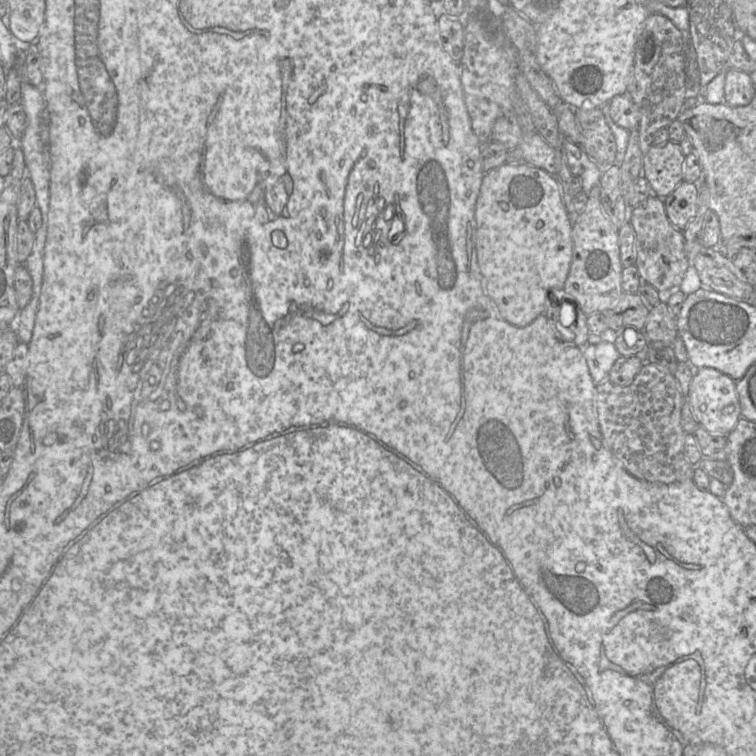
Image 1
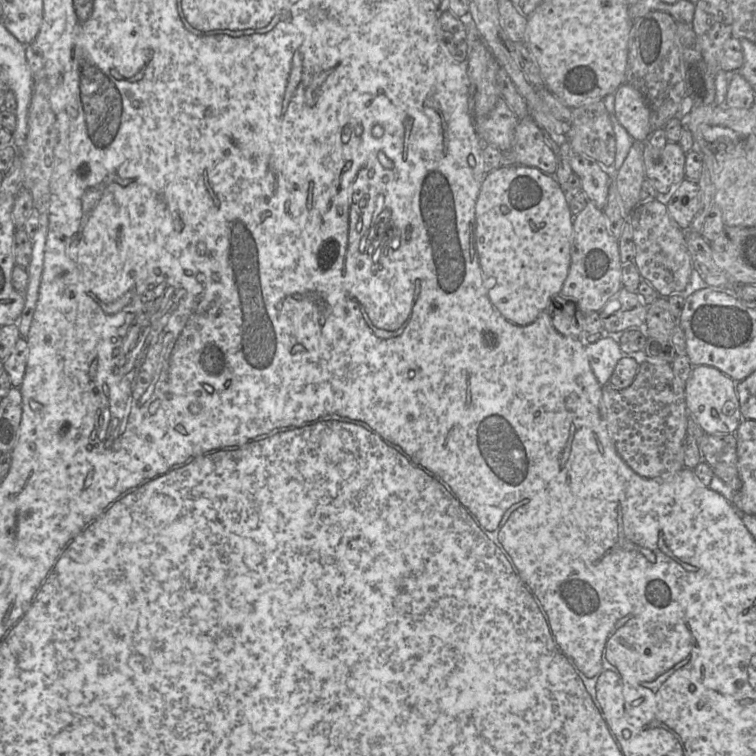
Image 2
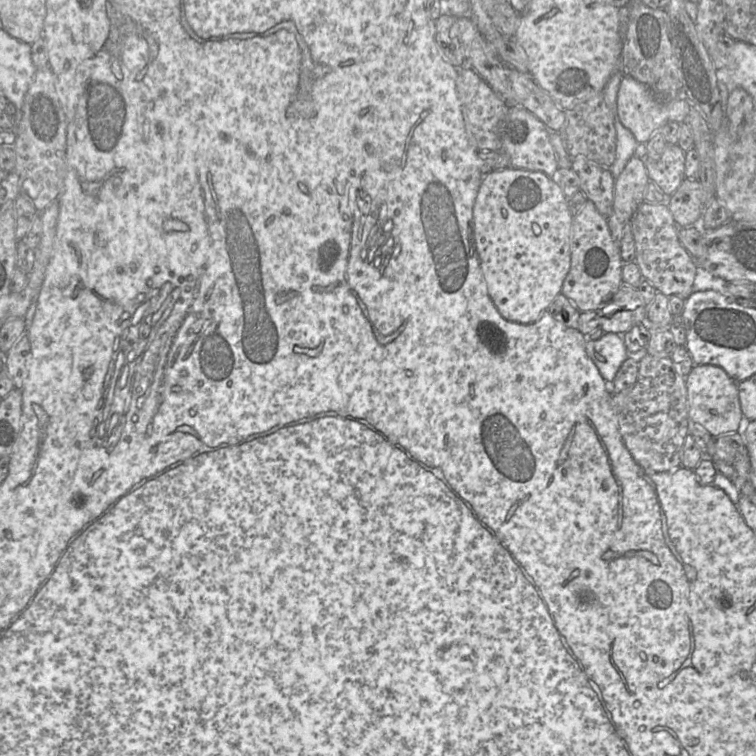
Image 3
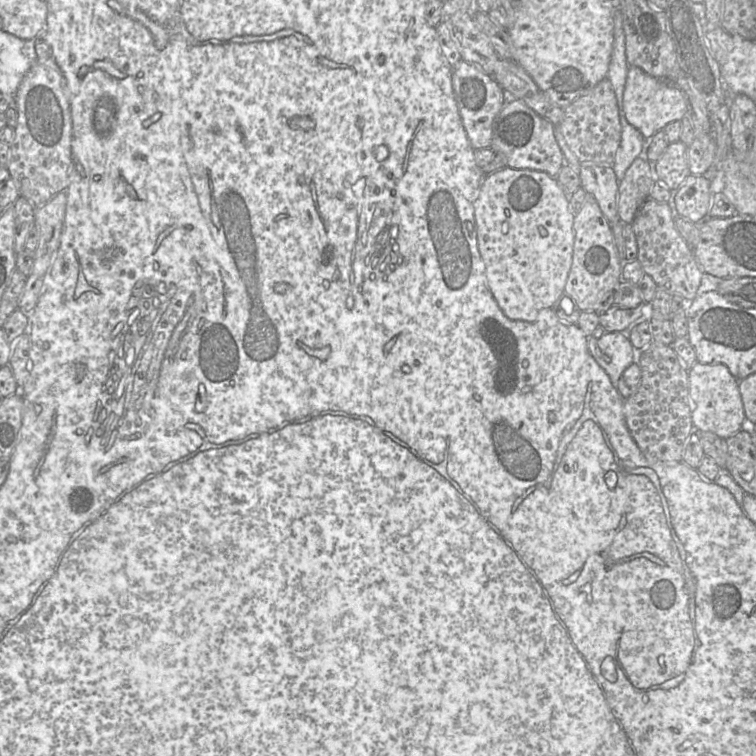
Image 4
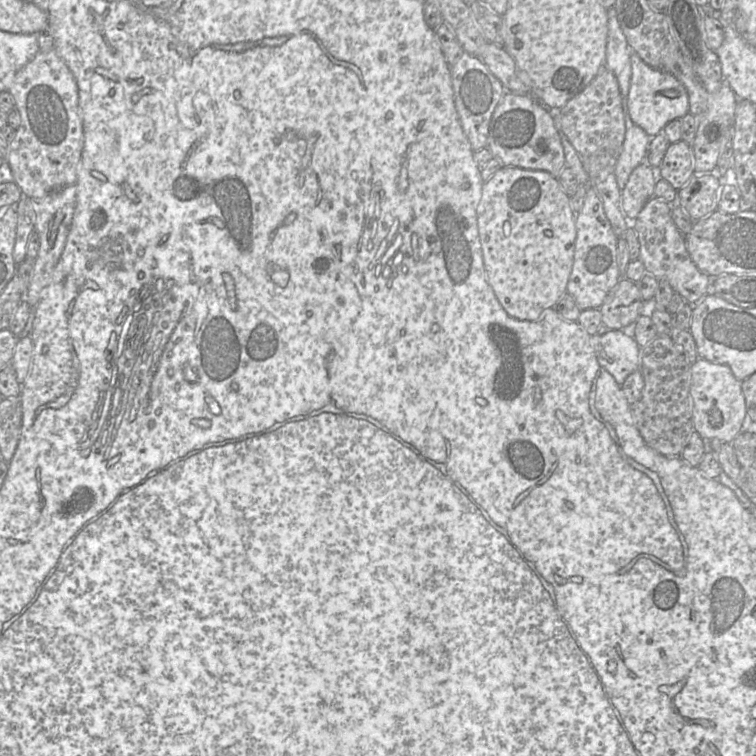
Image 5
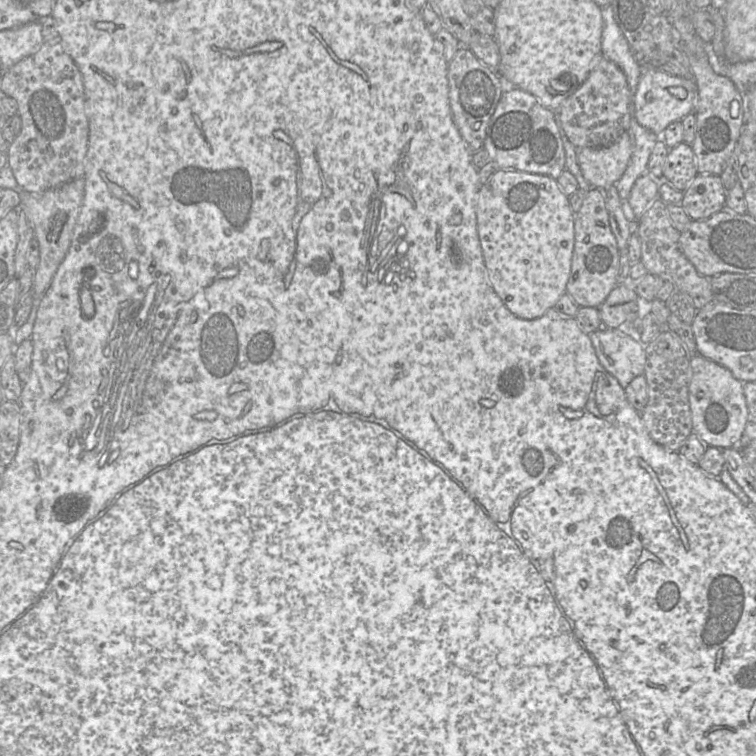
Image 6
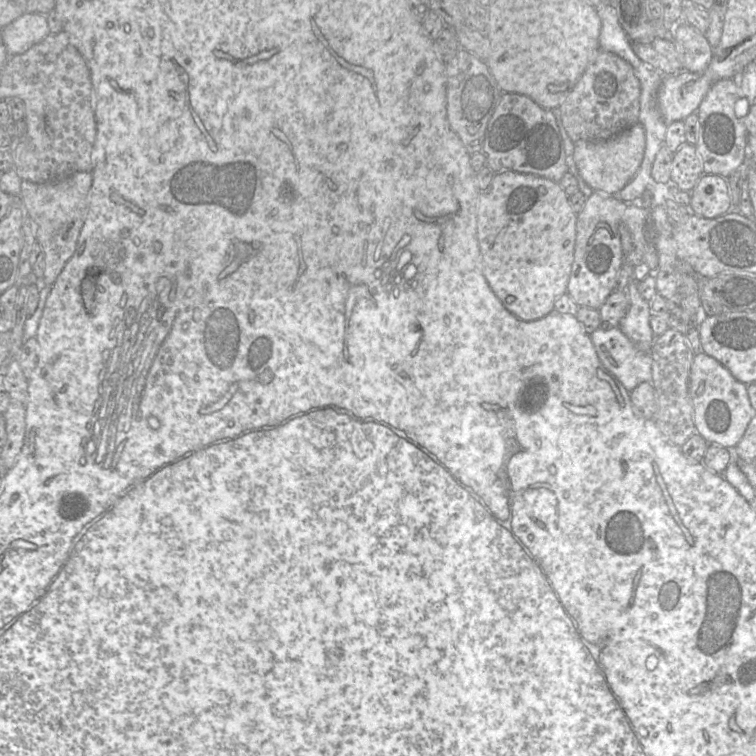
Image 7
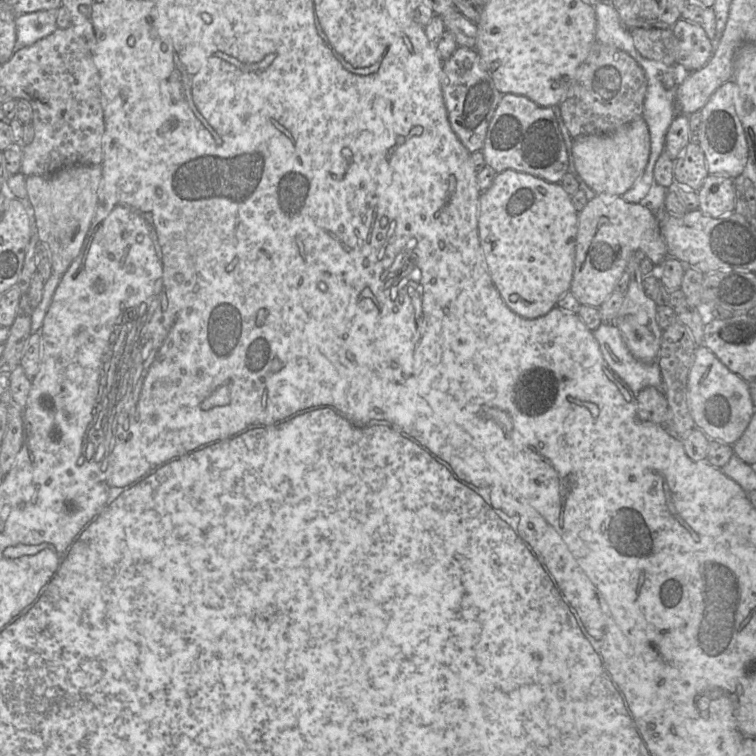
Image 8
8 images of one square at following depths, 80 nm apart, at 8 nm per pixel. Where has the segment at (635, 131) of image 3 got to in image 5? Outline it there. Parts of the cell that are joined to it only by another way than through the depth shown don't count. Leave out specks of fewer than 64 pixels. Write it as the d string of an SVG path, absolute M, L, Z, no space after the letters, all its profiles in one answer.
M634 52L631 54L631 70L628 112L632 121L650 137L661 133L669 122L680 120L689 113L687 91L672 74L650 67Z

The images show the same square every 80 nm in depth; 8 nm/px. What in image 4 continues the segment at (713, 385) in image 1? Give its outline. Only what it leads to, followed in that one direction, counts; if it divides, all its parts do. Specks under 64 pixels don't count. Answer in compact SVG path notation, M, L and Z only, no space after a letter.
M696 361L688 371L688 382L694 431L711 432L723 439L741 431L746 416L739 392L739 381L725 365L703 364Z

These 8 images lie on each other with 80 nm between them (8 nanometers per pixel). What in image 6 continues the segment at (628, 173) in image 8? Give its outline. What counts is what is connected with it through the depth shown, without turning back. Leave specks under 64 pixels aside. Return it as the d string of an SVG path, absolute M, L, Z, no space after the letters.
M630 131L624 133L617 142L602 148L577 148L577 161L583 177L588 183L601 190L616 185L625 172L633 152L633 136Z

